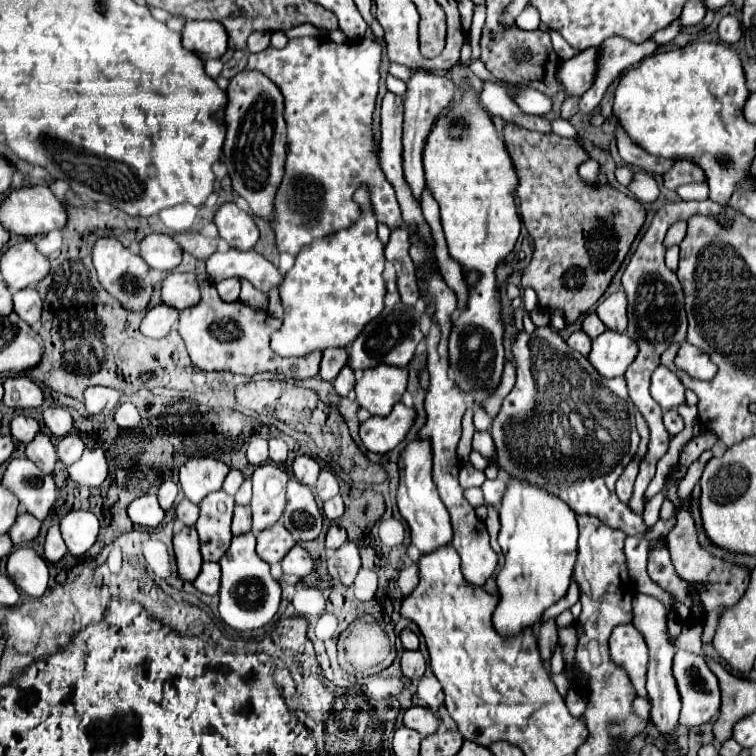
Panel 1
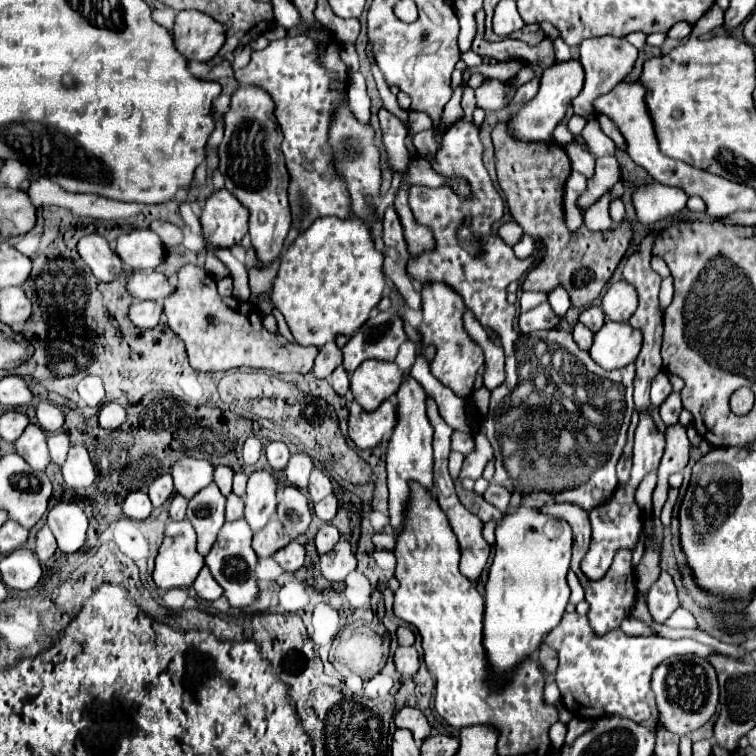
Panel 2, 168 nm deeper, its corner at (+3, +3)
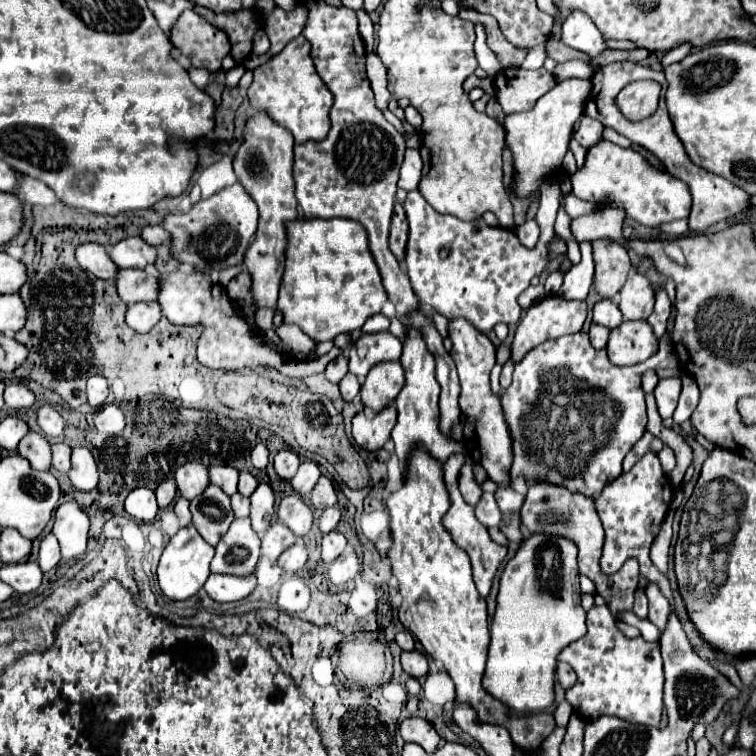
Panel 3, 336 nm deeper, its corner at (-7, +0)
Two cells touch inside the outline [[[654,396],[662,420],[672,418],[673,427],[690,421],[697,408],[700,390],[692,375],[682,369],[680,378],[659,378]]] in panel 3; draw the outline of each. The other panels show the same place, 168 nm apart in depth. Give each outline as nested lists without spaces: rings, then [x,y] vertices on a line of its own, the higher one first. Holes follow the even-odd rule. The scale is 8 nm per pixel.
[[[682,369],[680,379],[682,380],[682,390],[672,416],[672,424],[675,428],[678,428],[681,423],[690,421],[691,414],[697,408],[700,398],[699,386],[692,375],[687,374],[686,370]]]
[[[659,378],[654,396],[662,420],[672,418],[682,390],[680,378]]]

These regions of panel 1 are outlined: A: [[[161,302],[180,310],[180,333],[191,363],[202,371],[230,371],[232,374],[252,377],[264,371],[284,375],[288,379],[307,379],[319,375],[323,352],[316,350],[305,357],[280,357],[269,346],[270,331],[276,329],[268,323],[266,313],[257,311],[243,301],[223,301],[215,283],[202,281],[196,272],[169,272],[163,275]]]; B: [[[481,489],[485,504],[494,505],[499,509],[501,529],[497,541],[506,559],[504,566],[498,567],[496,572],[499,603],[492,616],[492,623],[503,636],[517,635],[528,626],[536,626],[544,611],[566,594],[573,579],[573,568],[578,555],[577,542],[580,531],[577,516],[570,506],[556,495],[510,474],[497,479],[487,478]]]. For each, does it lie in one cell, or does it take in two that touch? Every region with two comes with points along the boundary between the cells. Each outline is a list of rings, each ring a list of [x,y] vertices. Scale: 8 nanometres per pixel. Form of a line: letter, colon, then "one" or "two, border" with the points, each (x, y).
A: two, border (202, 282), (199, 301), (194, 306), (187, 306), (180, 312)
B: two, border (504, 477), (504, 492), (498, 506)

